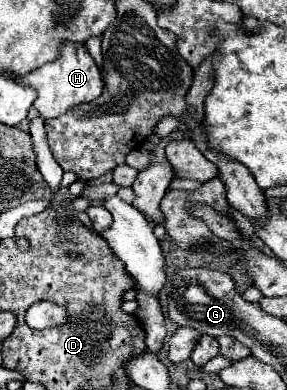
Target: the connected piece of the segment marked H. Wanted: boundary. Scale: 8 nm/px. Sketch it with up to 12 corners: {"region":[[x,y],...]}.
{"region":[[88,49],[16,77],[38,93],[44,121],[94,101],[104,81]]}

